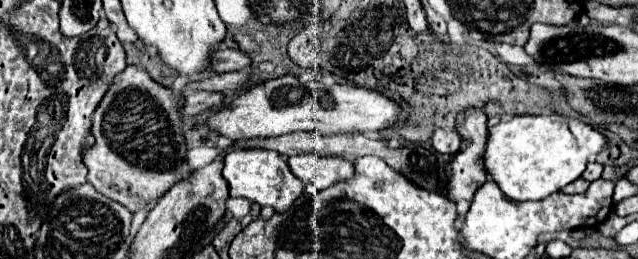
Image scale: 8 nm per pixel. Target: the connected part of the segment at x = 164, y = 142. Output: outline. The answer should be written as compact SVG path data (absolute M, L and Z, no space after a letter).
M126 66L124 72L120 72L120 74L114 76L114 82L108 86L108 92L104 94L102 102L98 104L98 108L96 108L96 112L94 112L94 116L92 116L92 128L90 128L90 132L92 132L92 136L94 136L96 142L94 142L92 146L84 148L84 152L80 152L80 154L82 154L82 160L84 160L86 168L88 168L88 182L92 182L92 186L94 186L100 194L104 194L106 198L124 204L130 212L138 212L138 210L144 210L146 206L150 206L154 200L158 200L166 190L170 190L170 188L172 188L174 184L178 184L180 180L188 180L188 174L192 174L194 170L192 170L192 168L188 166L188 162L186 162L186 142L184 142L184 134L182 134L182 114L180 114L182 108L184 108L184 94L182 94L182 92L174 92L172 88L166 88L166 86L154 82L154 80L148 76L148 72L146 72L144 68Z

